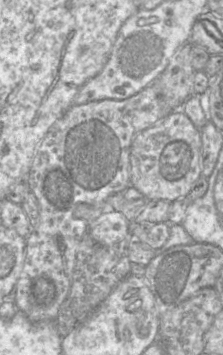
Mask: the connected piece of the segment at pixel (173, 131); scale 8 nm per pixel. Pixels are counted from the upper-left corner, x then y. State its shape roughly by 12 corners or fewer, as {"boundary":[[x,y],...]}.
{"boundary":[[180,109],[139,132],[130,185],[148,200],[187,197],[201,132]]}

